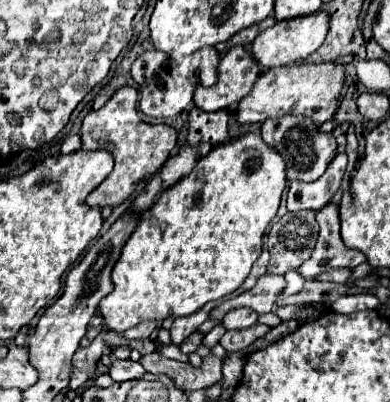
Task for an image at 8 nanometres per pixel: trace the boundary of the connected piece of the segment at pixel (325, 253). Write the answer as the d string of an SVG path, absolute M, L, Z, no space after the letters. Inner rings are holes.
M329 203L329 207L323 207L317 211L317 223L321 227L317 245L313 249L313 255L309 261L303 263L301 275L305 279L313 279L323 271L337 269L337 267L357 267L365 263L365 255L355 249L347 249L341 241L341 235L337 231L337 207Z

